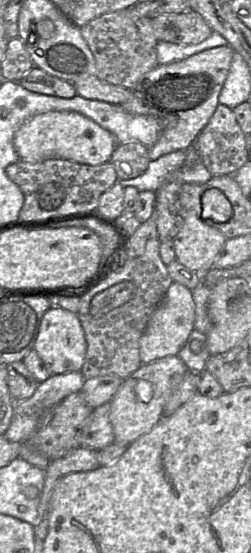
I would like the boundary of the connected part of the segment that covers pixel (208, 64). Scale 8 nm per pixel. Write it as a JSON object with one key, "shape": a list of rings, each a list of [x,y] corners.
{"shape":[[[224,45],[224,46],[218,46],[218,47],[203,50],[201,52],[198,52],[196,54],[189,56],[186,59],[176,61],[176,62],[173,62],[170,64],[157,65],[151,71],[144,74],[138,80],[138,82],[136,83],[136,85],[134,86],[133,89],[130,89],[129,99],[127,99],[122,104],[115,104],[115,105],[121,105],[125,111],[127,111],[131,114],[150,115],[150,116],[157,118],[160,121],[160,123],[161,123],[160,136],[159,136],[157,142],[152,147],[148,148],[150,161],[156,160],[163,155],[170,154],[175,151],[187,151],[188,149],[190,149],[193,146],[193,143],[195,142],[198,134],[206,126],[209,119],[212,117],[213,113],[215,112],[216,107],[219,105],[218,97],[219,97],[220,91],[222,89],[222,86],[227,78],[233,54],[234,54],[233,48],[230,45]]]}

